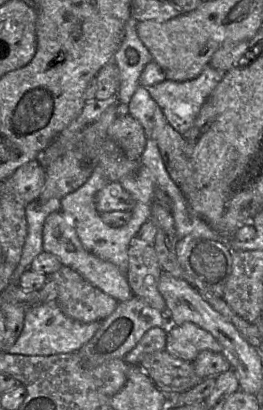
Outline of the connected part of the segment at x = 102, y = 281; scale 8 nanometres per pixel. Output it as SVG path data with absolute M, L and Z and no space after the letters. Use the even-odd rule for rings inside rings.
M62 211L49 214L44 221L43 251L57 256L62 265L75 270L91 285L115 298L118 302L127 301L134 295L129 286L126 274L115 264L103 260L87 251L78 238L73 224Z

